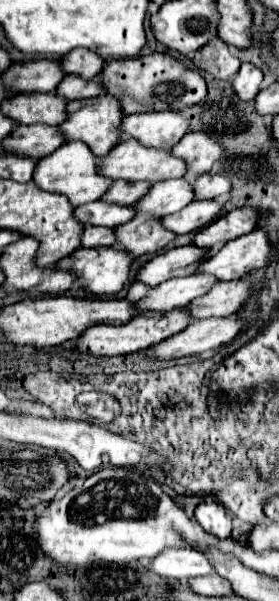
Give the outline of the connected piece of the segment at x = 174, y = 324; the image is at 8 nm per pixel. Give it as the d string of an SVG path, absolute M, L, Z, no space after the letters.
M186 308L182 310L170 310L166 312L162 318L148 318L144 314L138 314L136 318L132 318L128 324L122 326L110 326L110 324L98 324L88 328L82 338L76 344L76 350L82 352L90 352L94 356L118 356L118 354L132 354L132 352L142 352L146 348L150 348L152 344L158 344L178 332L182 332L188 322L192 322L190 314L186 314Z

